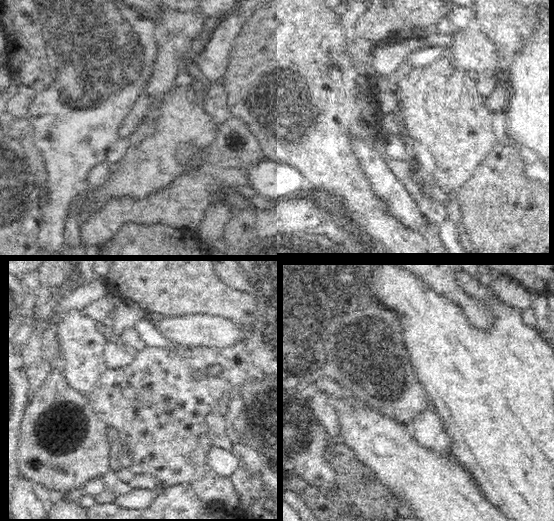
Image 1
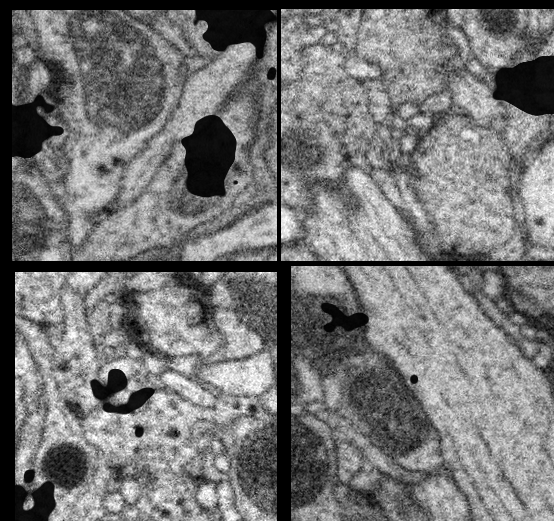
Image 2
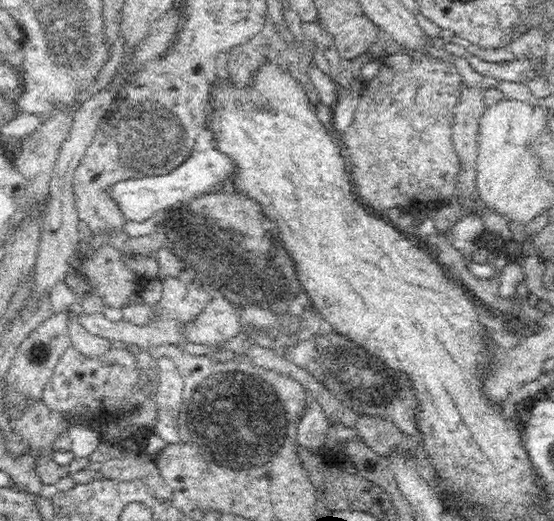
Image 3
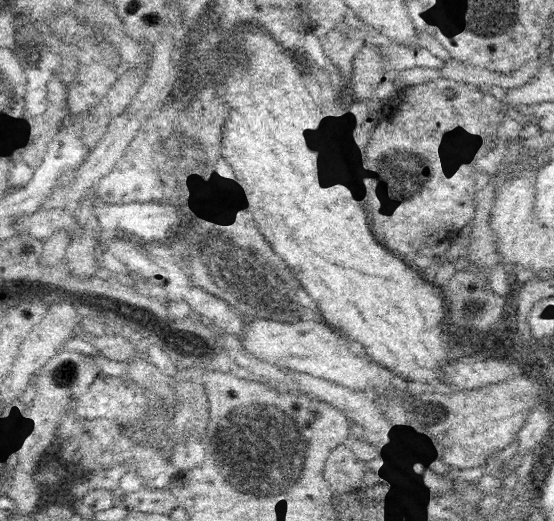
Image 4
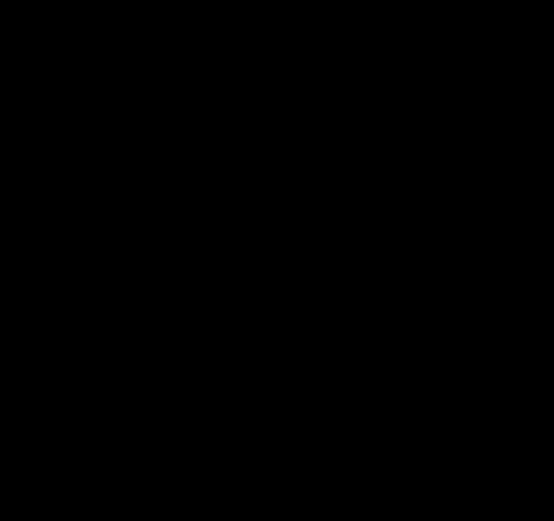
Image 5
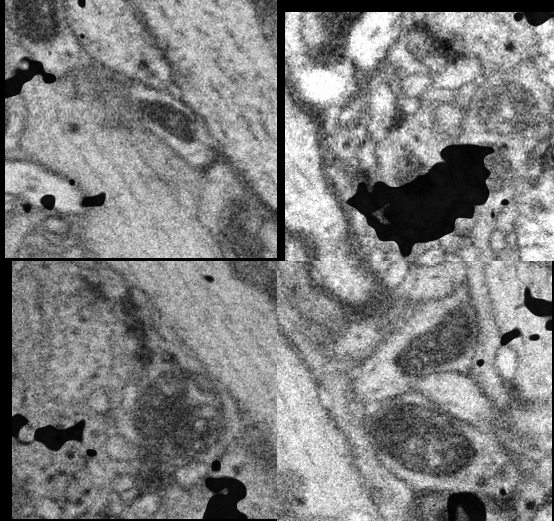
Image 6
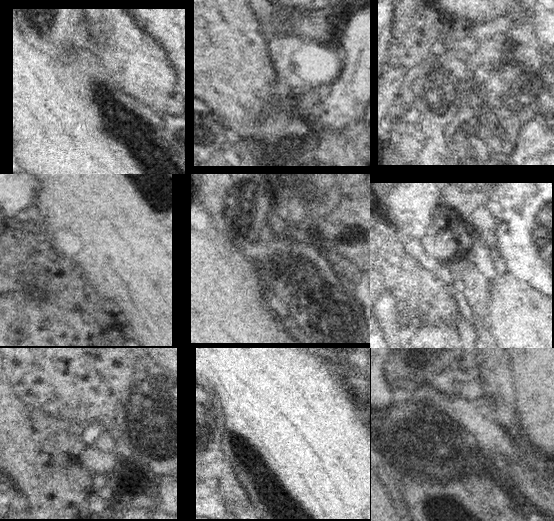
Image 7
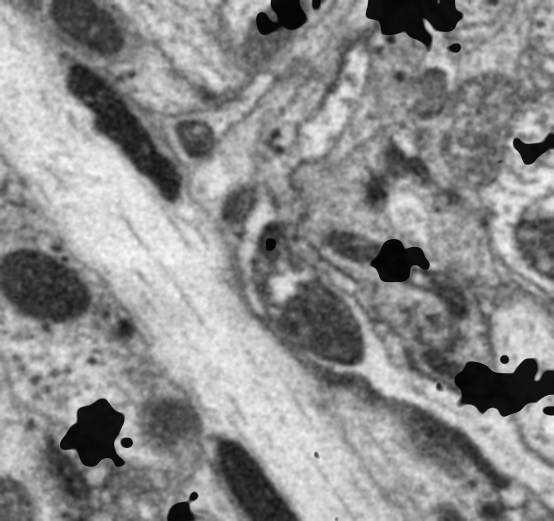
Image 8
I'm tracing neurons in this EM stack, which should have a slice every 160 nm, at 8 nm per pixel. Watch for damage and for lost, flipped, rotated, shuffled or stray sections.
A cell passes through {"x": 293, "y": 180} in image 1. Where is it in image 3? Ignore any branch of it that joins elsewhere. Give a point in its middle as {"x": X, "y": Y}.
{"x": 138, "y": 198}

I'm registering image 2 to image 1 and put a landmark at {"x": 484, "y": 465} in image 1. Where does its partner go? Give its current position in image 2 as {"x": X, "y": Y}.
{"x": 488, "y": 513}

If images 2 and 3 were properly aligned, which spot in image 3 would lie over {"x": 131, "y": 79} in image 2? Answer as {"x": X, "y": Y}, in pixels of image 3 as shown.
{"x": 76, "y": 36}

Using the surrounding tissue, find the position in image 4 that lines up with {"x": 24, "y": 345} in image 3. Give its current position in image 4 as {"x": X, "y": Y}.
{"x": 50, "y": 370}

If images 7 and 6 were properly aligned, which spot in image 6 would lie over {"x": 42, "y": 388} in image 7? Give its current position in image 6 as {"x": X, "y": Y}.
{"x": 61, "y": 388}

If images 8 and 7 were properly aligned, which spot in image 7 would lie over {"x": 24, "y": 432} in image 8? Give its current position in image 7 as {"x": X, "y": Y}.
{"x": 16, "y": 429}

